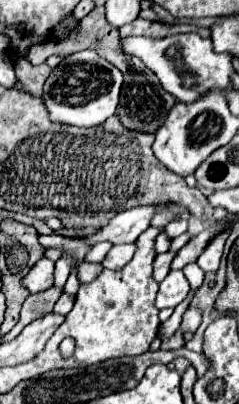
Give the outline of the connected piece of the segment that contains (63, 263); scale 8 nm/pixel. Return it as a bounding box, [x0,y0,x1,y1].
[54,252,76,288]

